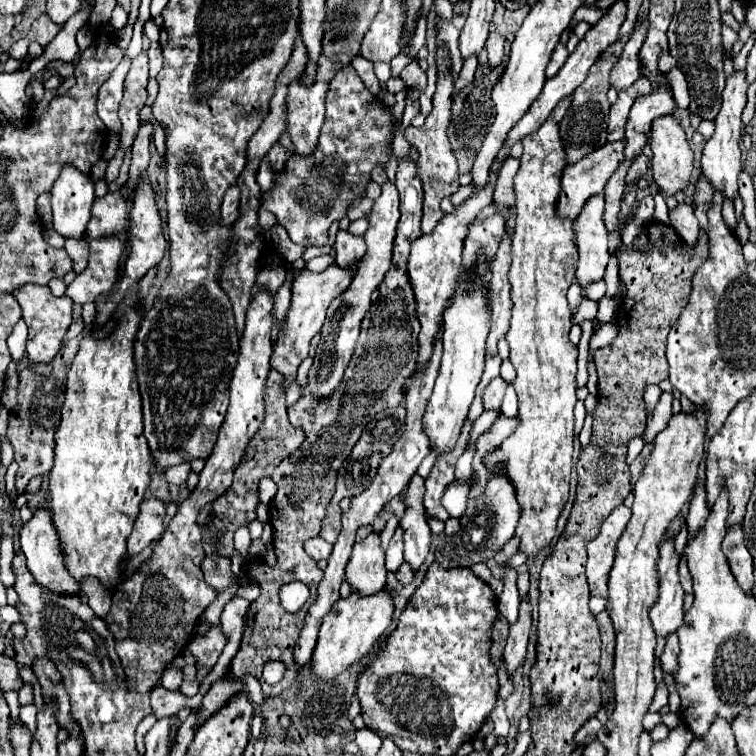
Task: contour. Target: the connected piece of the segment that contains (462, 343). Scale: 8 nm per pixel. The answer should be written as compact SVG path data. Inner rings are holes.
M459 277L459 285L455 287L455 301L449 309L443 313L443 359L439 367L439 375L435 381L433 395L429 399L423 423L425 433L431 439L433 449L439 449L439 453L447 453L453 449L461 427L465 423L469 405L475 395L475 387L481 381L483 375L483 361L485 361L485 339L489 333L489 307L485 303L481 277L475 281L465 281Z

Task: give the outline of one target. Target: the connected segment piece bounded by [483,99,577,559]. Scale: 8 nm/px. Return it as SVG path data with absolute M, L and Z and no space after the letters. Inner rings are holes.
M565 99L533 135L523 139L521 167L515 175L517 227L509 271L513 315L505 335L511 349L509 359L517 371L513 387L519 397L519 425L499 447L483 457L483 465L491 469L491 473L505 469L505 477L517 487L521 517L515 537L519 539L519 549L531 559L555 537L557 517L569 497L575 437L573 407L577 403L577 347L569 341L573 323L565 295L575 279L577 247L573 243L573 223L555 215L561 173L565 167L559 123L567 107L569 101Z

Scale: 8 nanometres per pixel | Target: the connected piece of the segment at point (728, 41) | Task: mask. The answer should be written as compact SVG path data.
M723 25L723 47L725 47L725 57L731 59L731 49L733 49L733 43L739 39L739 35L729 29L727 25Z

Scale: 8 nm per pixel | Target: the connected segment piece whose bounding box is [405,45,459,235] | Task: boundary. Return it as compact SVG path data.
M439 45L437 49L437 91L433 95L433 111L427 115L423 127L407 127L405 139L413 143L419 151L419 177L423 183L425 199L423 199L423 221L421 221L421 231L427 235L435 229L439 219L443 217L443 211L439 207L443 197L449 197L459 189L459 175L457 175L457 161L451 151L451 143L447 139L447 127L451 121L451 95L453 95L453 79L451 79L451 65L449 65L449 49L447 45Z

